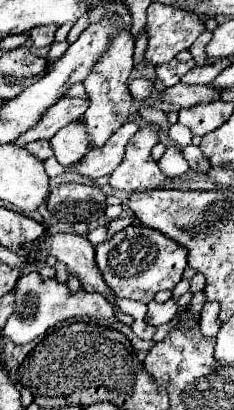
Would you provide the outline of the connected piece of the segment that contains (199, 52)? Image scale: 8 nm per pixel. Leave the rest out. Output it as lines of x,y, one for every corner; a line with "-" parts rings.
203,32
195,42
193,42
193,46
191,46
191,56
193,56
193,60
195,60
195,66
203,66
203,62
205,62
205,44
211,40
211,32

